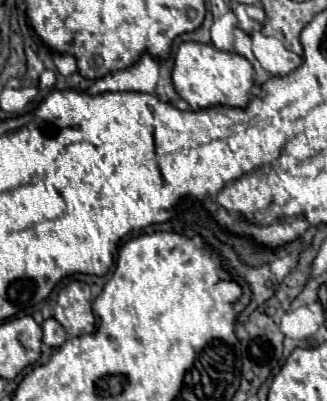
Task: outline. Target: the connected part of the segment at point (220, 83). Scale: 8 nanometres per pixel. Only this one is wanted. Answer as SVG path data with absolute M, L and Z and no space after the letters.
M185 41L179 45L179 51L175 55L175 65L173 65L173 85L175 91L185 99L193 111L213 107L213 105L231 105L231 107L245 107L247 105L247 93L253 85L253 65L229 51L221 51L213 45L205 43L195 43L195 41Z

